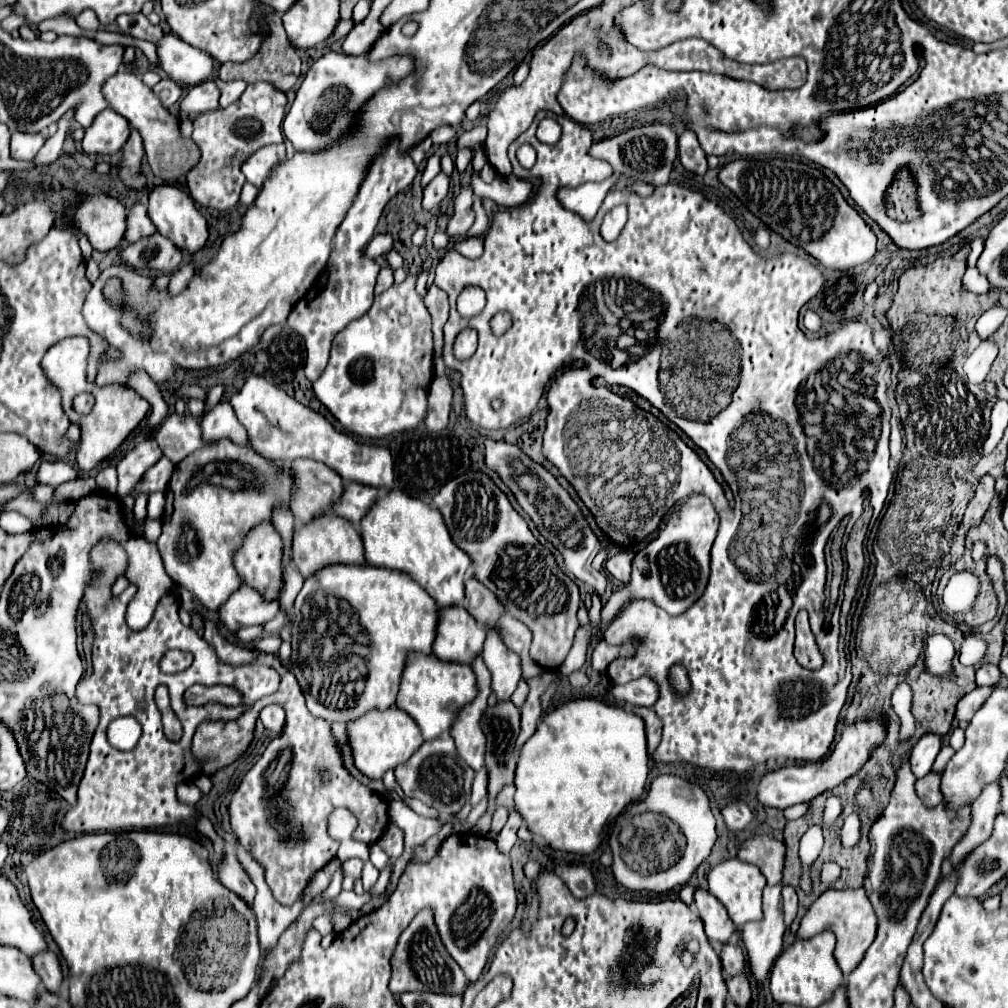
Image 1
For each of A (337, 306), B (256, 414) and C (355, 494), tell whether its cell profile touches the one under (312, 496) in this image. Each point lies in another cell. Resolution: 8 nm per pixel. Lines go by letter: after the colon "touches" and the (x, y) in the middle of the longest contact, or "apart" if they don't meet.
A: apart
B: touches (319, 462)
C: touches (337, 497)

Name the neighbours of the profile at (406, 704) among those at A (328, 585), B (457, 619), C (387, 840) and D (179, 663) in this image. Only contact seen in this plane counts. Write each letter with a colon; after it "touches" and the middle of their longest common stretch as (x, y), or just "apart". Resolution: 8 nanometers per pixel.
A: touches (403, 669)
B: touches (449, 661)
C: apart
D: apart

